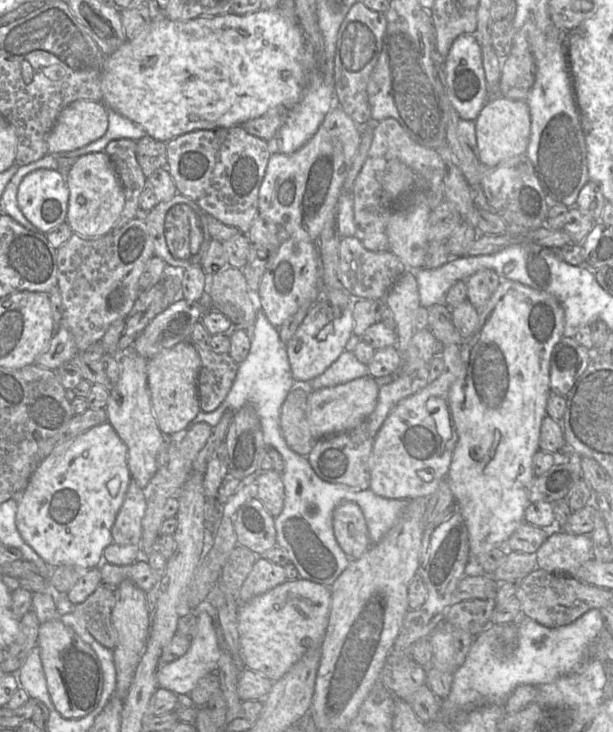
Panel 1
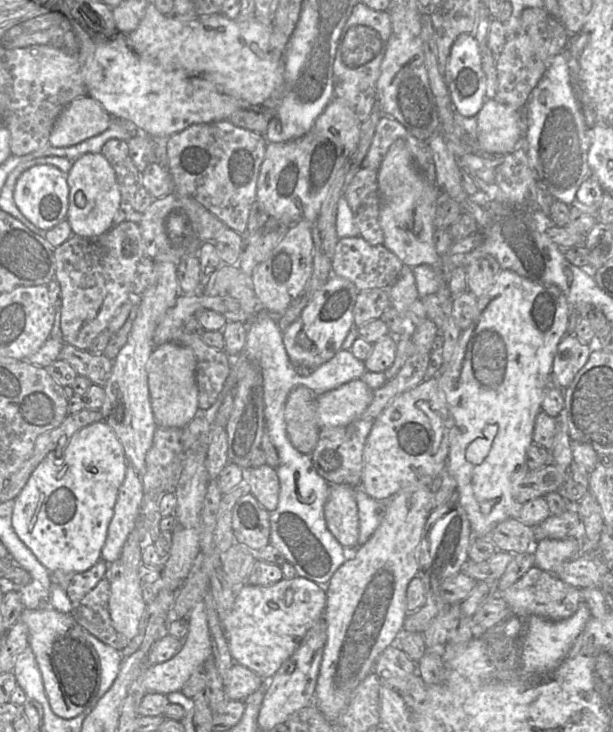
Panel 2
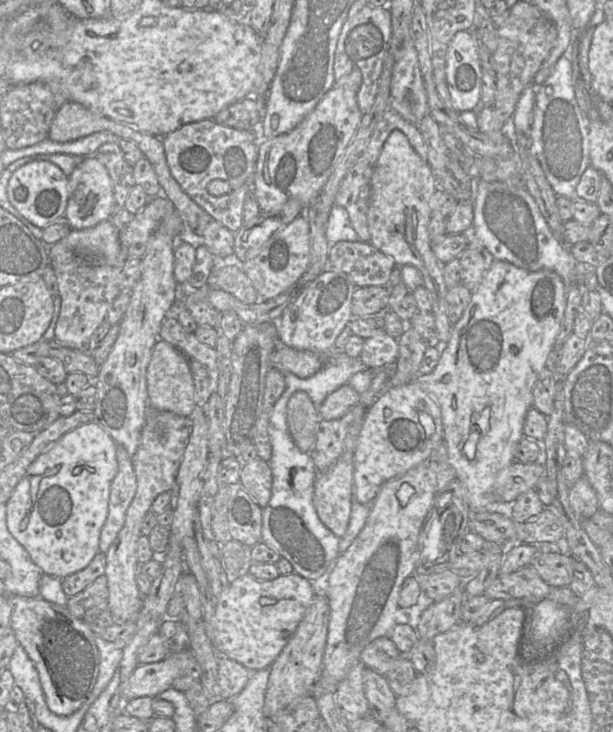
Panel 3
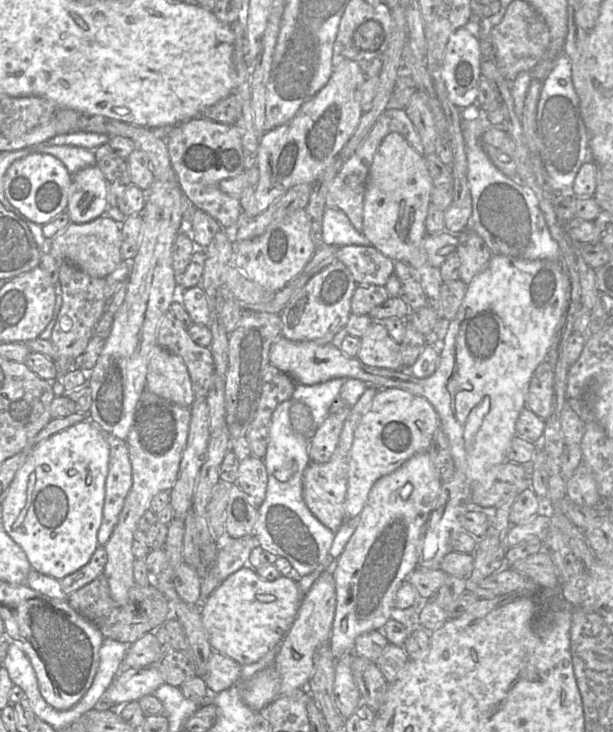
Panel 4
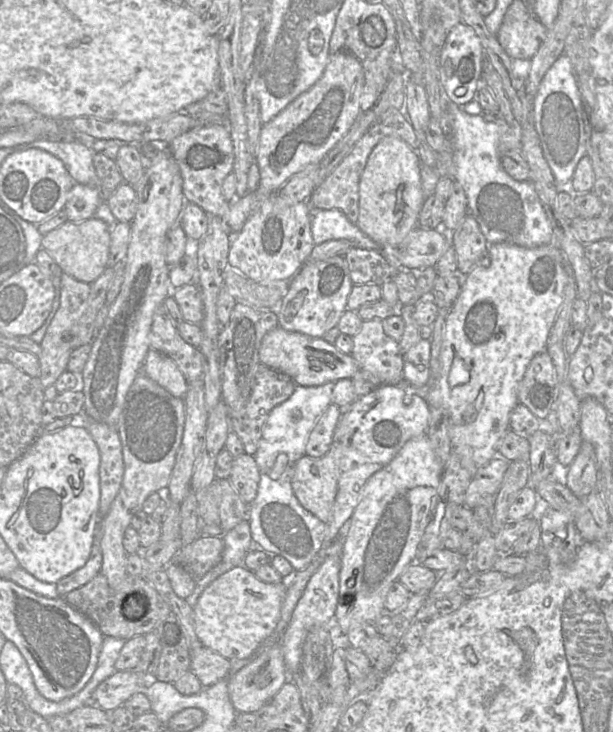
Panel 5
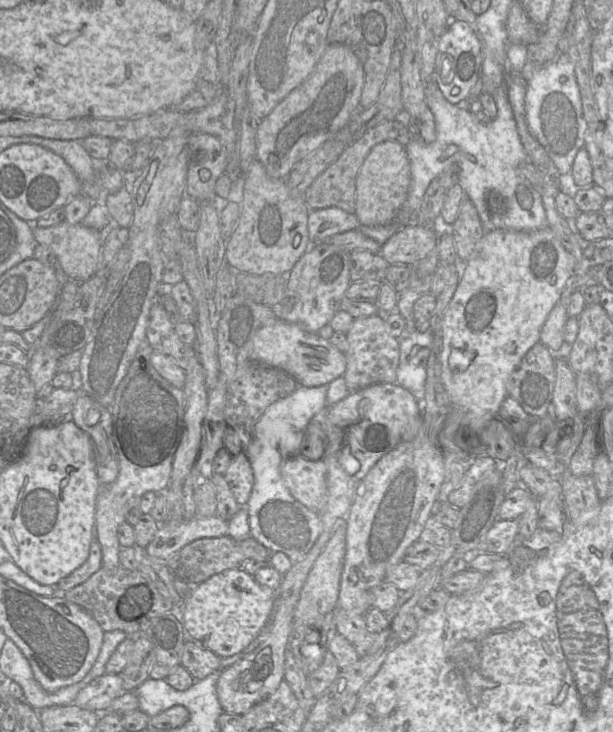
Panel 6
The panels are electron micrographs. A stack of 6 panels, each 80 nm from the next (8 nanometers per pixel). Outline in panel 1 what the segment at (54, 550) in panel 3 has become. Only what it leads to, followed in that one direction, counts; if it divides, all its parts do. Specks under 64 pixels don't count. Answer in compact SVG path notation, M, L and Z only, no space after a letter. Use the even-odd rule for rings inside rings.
M108 421L94 426L70 440L60 442L36 468L24 491L13 497L18 500L17 529L25 542L51 567L97 567L103 560L105 548L112 542L111 529L130 482L127 445Z

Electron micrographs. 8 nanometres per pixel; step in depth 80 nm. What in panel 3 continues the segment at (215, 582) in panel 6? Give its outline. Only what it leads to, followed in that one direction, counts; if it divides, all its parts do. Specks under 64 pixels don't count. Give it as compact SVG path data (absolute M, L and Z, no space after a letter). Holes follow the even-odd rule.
M248 572L231 581L217 599L212 620L214 645L221 656L227 656L249 671L270 667L296 631L316 595L310 581L296 574L282 575L274 580L258 580Z

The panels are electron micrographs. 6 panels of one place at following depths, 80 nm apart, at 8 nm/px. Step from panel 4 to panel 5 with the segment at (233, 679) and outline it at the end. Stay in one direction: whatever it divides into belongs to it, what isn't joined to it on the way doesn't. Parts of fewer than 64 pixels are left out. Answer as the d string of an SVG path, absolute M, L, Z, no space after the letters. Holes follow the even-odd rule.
M204 646L190 649L190 660L190 671L203 688L217 683L230 673L229 660Z

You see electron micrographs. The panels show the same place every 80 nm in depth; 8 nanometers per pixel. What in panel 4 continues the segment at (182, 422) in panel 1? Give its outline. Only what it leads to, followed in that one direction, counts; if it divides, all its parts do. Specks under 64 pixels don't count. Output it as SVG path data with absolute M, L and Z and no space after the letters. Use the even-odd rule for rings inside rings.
M157 345L150 358L146 389L176 405L190 408L195 400L191 379L182 358Z

